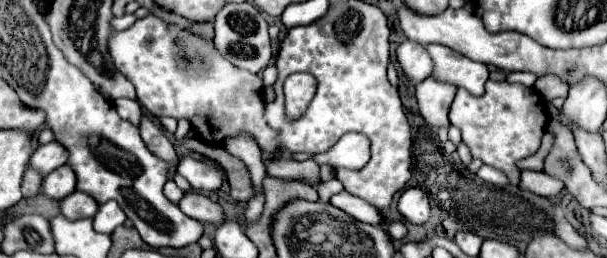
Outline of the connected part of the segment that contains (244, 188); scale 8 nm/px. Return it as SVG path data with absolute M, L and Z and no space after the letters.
M185 138L185 148L187 150L193 150L193 152L199 152L215 162L219 162L225 172L227 172L227 180L229 180L229 186L231 186L231 196L233 200L239 200L239 202L247 202L251 196L253 196L253 184L251 184L251 176L249 176L249 170L247 166L231 156L225 148L221 148L219 144L209 144L209 142L203 142L203 140L189 140Z

